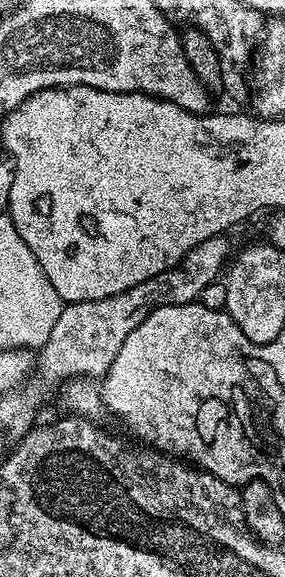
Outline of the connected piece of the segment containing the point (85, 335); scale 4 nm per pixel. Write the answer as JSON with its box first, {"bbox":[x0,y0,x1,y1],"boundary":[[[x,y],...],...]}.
{"bbox":[36,235,230,387],"boundary":[[[226,235],[208,237],[208,241],[200,241],[196,249],[192,249],[182,258],[177,267],[164,273],[156,273],[156,277],[148,277],[148,281],[140,281],[140,285],[132,285],[124,293],[116,293],[112,297],[104,297],[100,301],[80,301],[65,304],[52,329],[52,337],[37,352],[36,379],[46,387],[65,384],[67,381],[83,377],[105,376],[106,370],[116,361],[116,353],[120,353],[120,345],[156,309],[168,305],[184,305],[195,302],[218,279],[218,274],[228,267],[230,243]]]}

